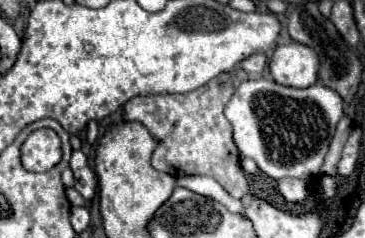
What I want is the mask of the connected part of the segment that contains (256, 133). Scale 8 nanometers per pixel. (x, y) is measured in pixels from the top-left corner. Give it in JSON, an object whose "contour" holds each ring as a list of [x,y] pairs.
{"contour":[[[261,77],[243,81],[223,113],[233,125],[233,141],[241,157],[253,159],[271,179],[309,179],[317,175],[323,165],[337,121],[343,117],[343,99],[321,83],[295,89]]]}

